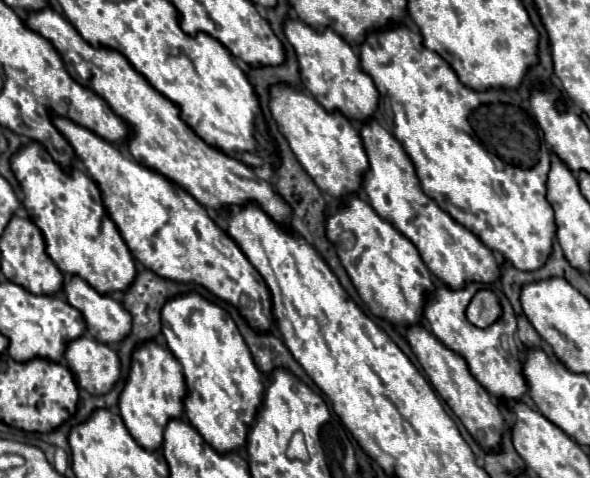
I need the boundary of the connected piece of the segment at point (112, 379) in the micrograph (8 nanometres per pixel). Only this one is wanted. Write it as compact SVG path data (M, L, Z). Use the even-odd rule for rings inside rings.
M82 336L68 344L64 358L74 372L80 388L90 394L108 394L120 380L120 358L108 346L94 338Z

